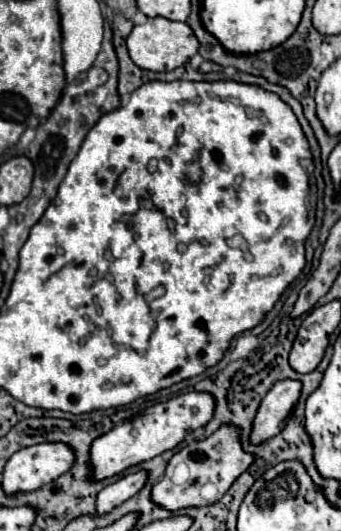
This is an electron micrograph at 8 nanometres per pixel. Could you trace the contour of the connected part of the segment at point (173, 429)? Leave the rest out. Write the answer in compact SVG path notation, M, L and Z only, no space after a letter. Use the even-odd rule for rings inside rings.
M186 393L178 395L166 403L152 405L144 409L138 417L128 419L116 427L112 427L108 433L96 437L90 445L90 469L92 481L104 481L114 475L120 475L122 471L140 465L148 459L154 459L156 455L174 449L178 443L182 443L192 431L202 429L214 413L214 399L208 393Z

